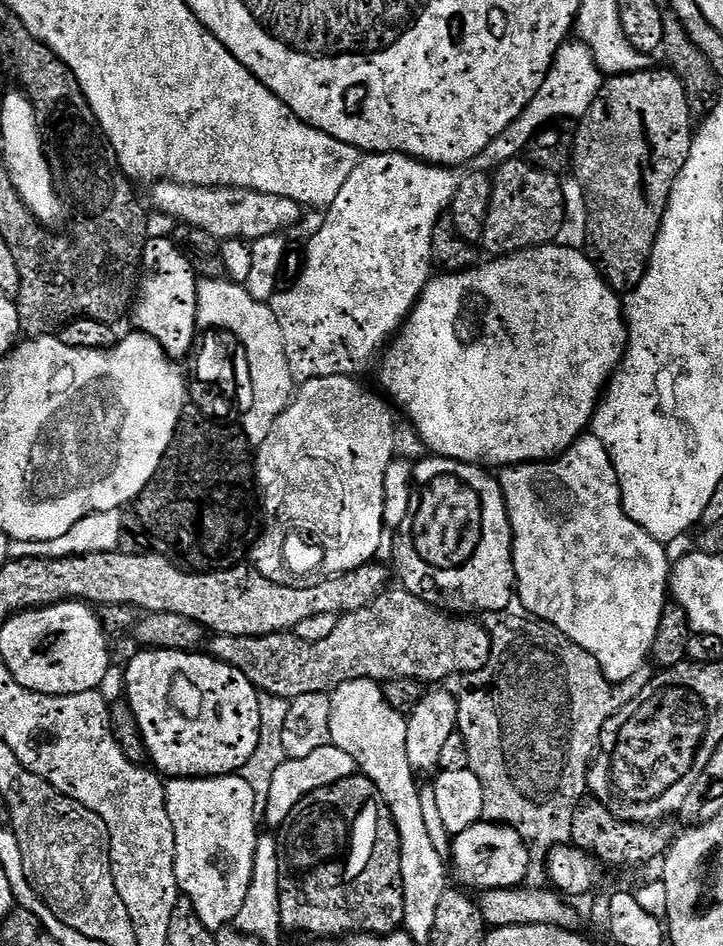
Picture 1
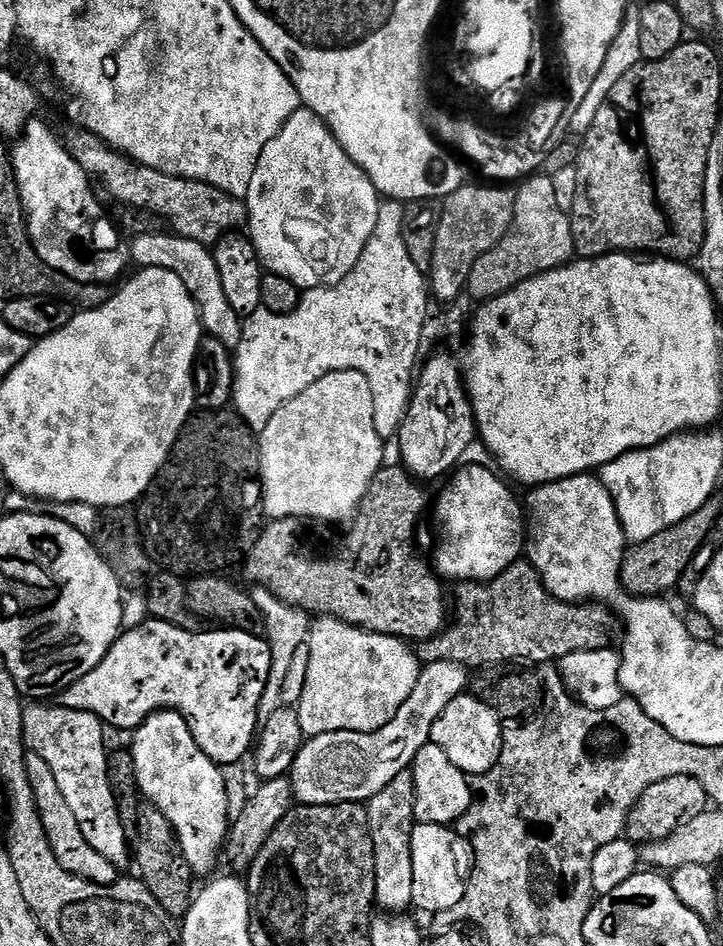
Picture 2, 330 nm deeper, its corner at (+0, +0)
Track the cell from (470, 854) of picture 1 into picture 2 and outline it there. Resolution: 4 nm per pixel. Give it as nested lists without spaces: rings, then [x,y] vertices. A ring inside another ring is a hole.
[[[417,823],[412,829],[412,861],[412,904],[415,907],[424,912],[448,912],[451,908],[459,909],[465,903],[473,855],[471,843],[459,831],[443,824]]]

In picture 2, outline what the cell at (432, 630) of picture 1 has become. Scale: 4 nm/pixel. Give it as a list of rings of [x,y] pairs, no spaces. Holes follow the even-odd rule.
[[[521,558],[500,576],[487,582],[460,582],[455,585],[454,615],[440,635],[419,645],[424,664],[449,660],[479,670],[494,664],[531,662],[544,666],[570,654],[591,654],[612,640],[614,616],[599,602],[568,604],[554,598],[536,573],[535,564]]]

